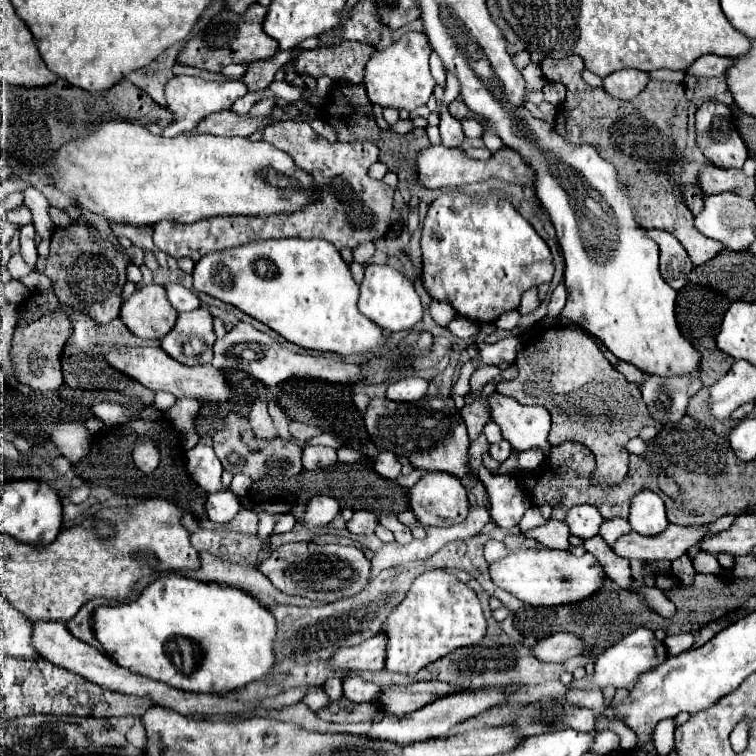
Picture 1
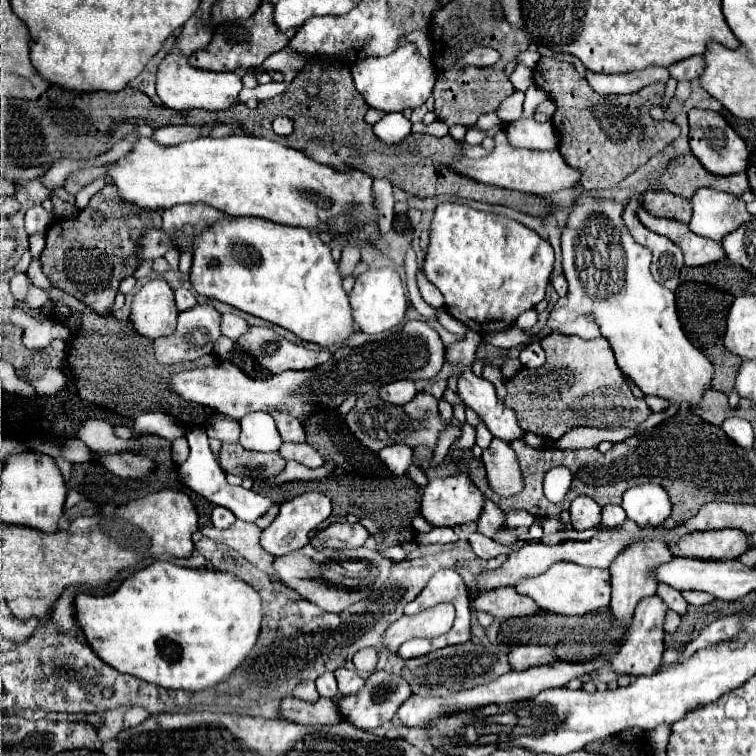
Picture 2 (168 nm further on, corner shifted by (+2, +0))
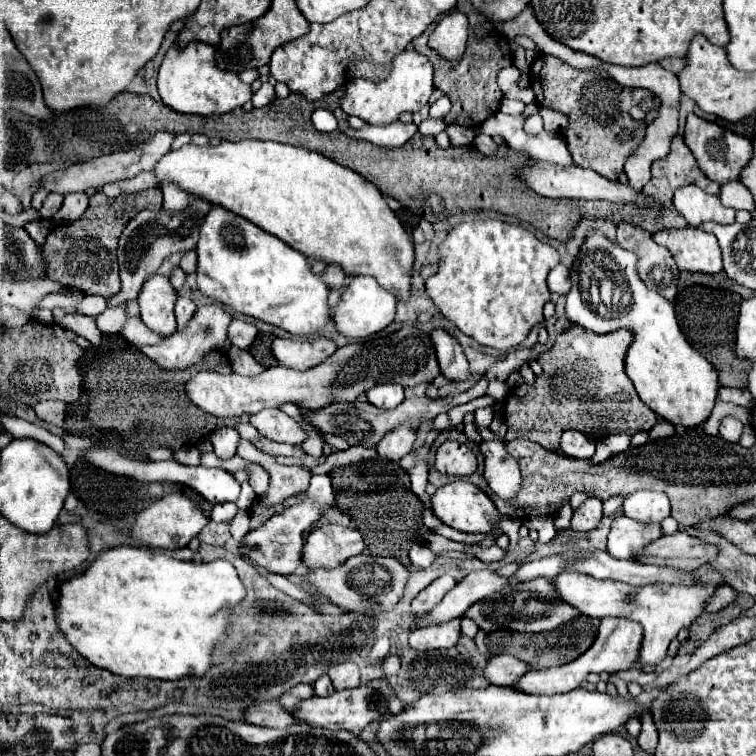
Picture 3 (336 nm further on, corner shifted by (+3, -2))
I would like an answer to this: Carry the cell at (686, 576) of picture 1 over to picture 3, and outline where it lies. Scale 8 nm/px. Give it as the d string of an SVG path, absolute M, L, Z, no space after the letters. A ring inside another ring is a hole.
M719 587L715 595L705 603L705 611L719 611L727 607L737 597L737 591L733 587Z

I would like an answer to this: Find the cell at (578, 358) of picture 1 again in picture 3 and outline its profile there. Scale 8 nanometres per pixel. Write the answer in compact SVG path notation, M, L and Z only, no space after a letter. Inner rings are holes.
M575 325L563 331L553 347L541 351L537 357L543 373L531 385L517 385L507 397L505 439L529 439L549 451L561 453L559 437L567 429L581 431L593 441L621 431L633 435L641 429L651 429L657 423L657 415L639 399L623 367L623 355L629 345L629 331L591 335L591 331Z

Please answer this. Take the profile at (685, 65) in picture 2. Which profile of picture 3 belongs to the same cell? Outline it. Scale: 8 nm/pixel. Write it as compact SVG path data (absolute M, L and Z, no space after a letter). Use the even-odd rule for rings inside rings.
M675 57L675 59L661 59L659 63L661 63L667 71L671 71L673 75L679 75L679 73L685 69L685 65L687 65L685 59L677 59L677 57Z

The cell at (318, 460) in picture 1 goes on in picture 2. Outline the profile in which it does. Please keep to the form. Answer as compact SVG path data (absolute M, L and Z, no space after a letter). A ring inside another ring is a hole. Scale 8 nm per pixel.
M282 443L280 449L278 449L278 453L280 453L286 461L294 459L294 461L306 465L306 467L322 467L322 465L324 465L324 459L322 459L322 457L318 455L318 451L316 451L312 445L308 445L308 443Z

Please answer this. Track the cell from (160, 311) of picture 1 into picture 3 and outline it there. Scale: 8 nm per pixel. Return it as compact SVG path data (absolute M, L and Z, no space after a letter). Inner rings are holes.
M153 275L151 279L147 279L139 293L139 309L143 323L161 337L169 337L177 331L173 315L175 299L177 293L171 287L169 279L163 275Z

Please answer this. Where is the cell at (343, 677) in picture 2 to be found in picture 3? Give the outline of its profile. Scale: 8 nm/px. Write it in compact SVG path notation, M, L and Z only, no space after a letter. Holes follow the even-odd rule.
M351 661L331 667L329 677L331 677L335 689L355 689L355 687L359 687L359 667Z

